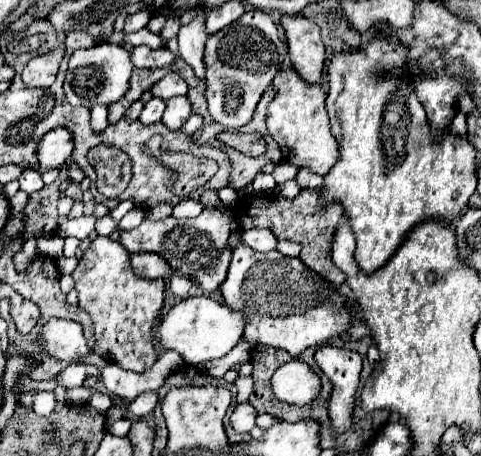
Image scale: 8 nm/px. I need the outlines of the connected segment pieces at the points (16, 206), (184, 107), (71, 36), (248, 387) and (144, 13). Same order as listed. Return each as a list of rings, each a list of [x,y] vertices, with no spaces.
[[[18,191],[12,199],[10,199],[10,205],[12,205],[12,213],[16,215],[16,213],[22,213],[24,211],[24,207],[26,207],[26,203],[28,203],[28,193],[24,193],[24,191]]]
[[[172,97],[166,101],[166,111],[162,115],[162,123],[170,129],[176,131],[180,129],[190,117],[190,101],[188,97]]]
[[[74,31],[66,35],[66,55],[72,55],[74,49],[78,47],[90,47],[90,45],[94,45],[94,41],[86,31]]]
[[[238,377],[238,379],[234,381],[234,385],[236,385],[236,389],[238,389],[238,395],[236,395],[238,403],[248,401],[248,397],[250,397],[250,393],[252,393],[252,377]]]
[[[142,9],[142,11],[134,13],[134,15],[130,15],[130,17],[126,19],[126,23],[124,23],[124,33],[134,33],[134,31],[146,27],[148,21],[150,21],[150,15],[152,15],[152,13],[150,13],[148,9]]]

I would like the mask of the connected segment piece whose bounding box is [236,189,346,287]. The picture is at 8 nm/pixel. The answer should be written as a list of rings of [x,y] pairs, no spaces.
[[[302,189],[296,199],[284,199],[284,197],[256,199],[254,195],[248,203],[240,203],[240,207],[236,209],[236,217],[244,219],[250,227],[268,227],[278,239],[290,239],[300,243],[302,251],[298,257],[302,259],[302,263],[306,263],[306,267],[310,267],[312,271],[316,271],[318,275],[322,275],[328,283],[334,283],[336,287],[342,285],[346,279],[346,275],[330,261],[334,233],[338,229],[342,215],[344,215],[344,209],[338,203],[322,205],[318,191],[308,191],[308,189]]]

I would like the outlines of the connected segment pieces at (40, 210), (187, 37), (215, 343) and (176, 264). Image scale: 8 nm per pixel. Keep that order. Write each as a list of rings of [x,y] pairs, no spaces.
[[[68,167],[60,169],[58,179],[52,185],[46,185],[42,191],[30,195],[30,203],[26,207],[28,217],[24,217],[26,223],[26,235],[24,237],[50,237],[56,231],[58,225],[58,199],[60,199],[60,183],[68,181]]]
[[[204,3],[196,5],[198,15],[184,27],[180,27],[178,33],[178,49],[180,49],[180,57],[194,69],[196,77],[204,79],[204,43],[208,39],[206,27],[204,27],[204,19],[206,19],[206,11],[208,7],[204,7]]]
[[[206,295],[182,299],[162,315],[156,327],[156,337],[160,345],[164,349],[172,349],[180,353],[180,357],[188,365],[200,365],[204,361],[226,355],[242,339],[242,333],[244,333],[242,313],[228,309],[224,303],[218,303]]]
[[[204,209],[194,219],[174,219],[172,215],[162,221],[144,219],[140,227],[122,231],[122,245],[130,253],[148,251],[162,255],[174,273],[194,279],[204,293],[214,293],[228,275],[232,249],[228,247],[230,237],[230,215],[224,209]]]

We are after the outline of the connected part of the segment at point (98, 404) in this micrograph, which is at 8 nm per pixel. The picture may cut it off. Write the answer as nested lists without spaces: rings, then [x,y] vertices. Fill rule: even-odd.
[[[94,393],[92,395],[92,399],[90,399],[90,405],[94,407],[94,409],[98,409],[98,411],[108,411],[110,409],[110,405],[112,405],[112,401],[110,401],[110,397],[106,395],[106,393]]]

